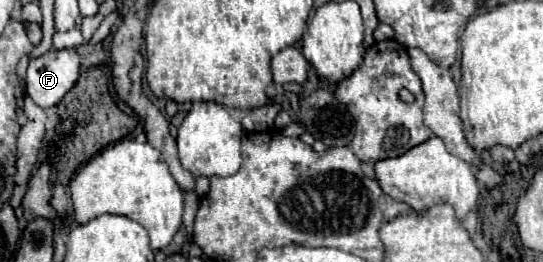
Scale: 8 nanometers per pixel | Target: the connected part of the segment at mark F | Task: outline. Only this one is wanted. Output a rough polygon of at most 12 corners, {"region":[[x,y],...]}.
{"region":[[73,48],[49,50],[27,68],[27,94],[55,106],[77,82]]}

